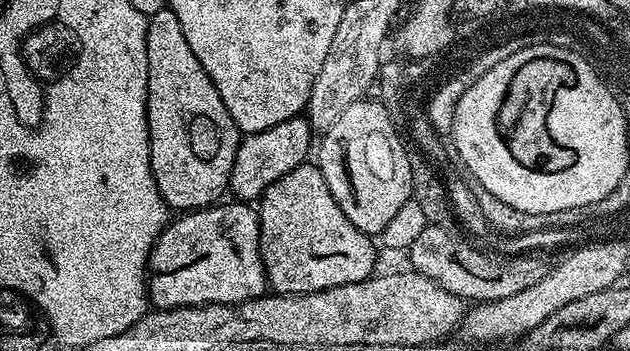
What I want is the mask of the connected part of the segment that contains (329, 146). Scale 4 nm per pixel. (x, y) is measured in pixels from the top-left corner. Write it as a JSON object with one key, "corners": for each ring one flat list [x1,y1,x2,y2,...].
{"corners":[[363,99,352,103,352,107,348,107,348,111,344,111,344,115,340,115,340,119,336,119,336,123,332,123,332,127,321,134,320,140,316,145,316,157,318,153,316,164,324,175,324,183,328,183,328,191,332,195,332,199,336,199,340,211,344,211,344,215,348,215,348,221,352,223,352,227,356,227,362,233,381,235,384,227,388,227,388,222,395,217,396,211,400,211,400,207,404,207,404,203,408,203,413,198,412,167,410,166,410,153,408,152,408,148,406,149,407,142,404,140,404,137,404,142,402,142,402,137,398,134,398,129,394,126,393,119,390,118,390,114,392,114,391,110,383,105,381,100,370,100,371,99]]}

